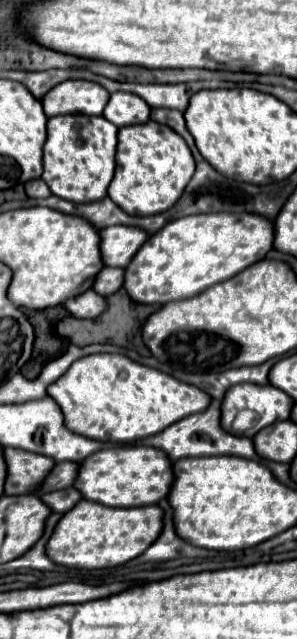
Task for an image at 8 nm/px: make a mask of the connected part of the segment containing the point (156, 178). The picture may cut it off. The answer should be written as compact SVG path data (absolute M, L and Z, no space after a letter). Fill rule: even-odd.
M156 122L124 126L118 132L116 174L108 196L132 216L152 216L166 212L176 204L194 174L194 156L184 138L172 128Z

